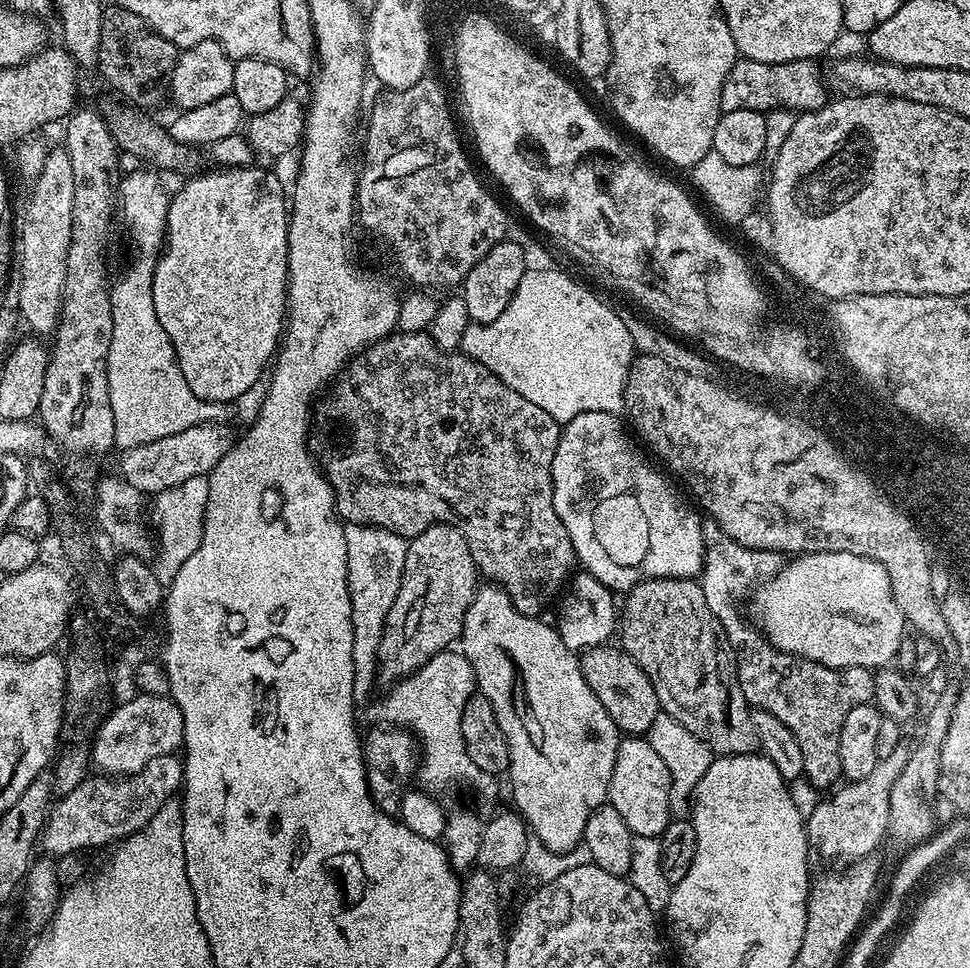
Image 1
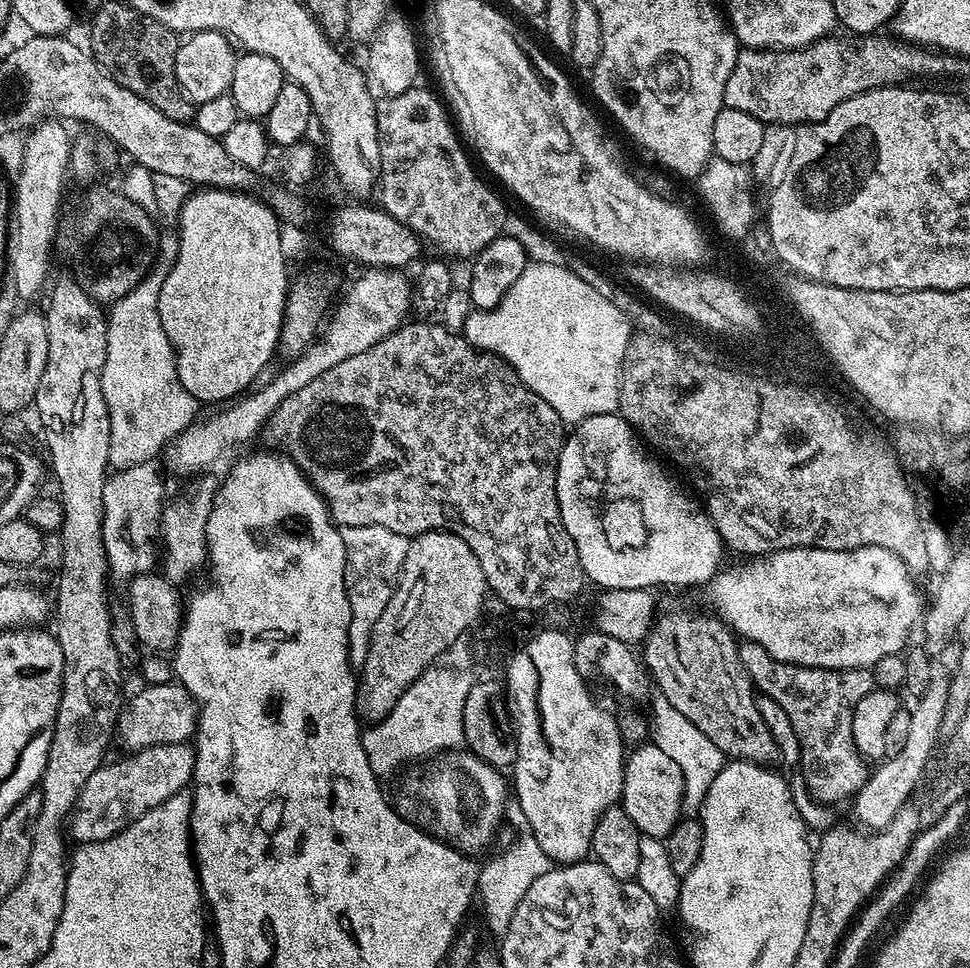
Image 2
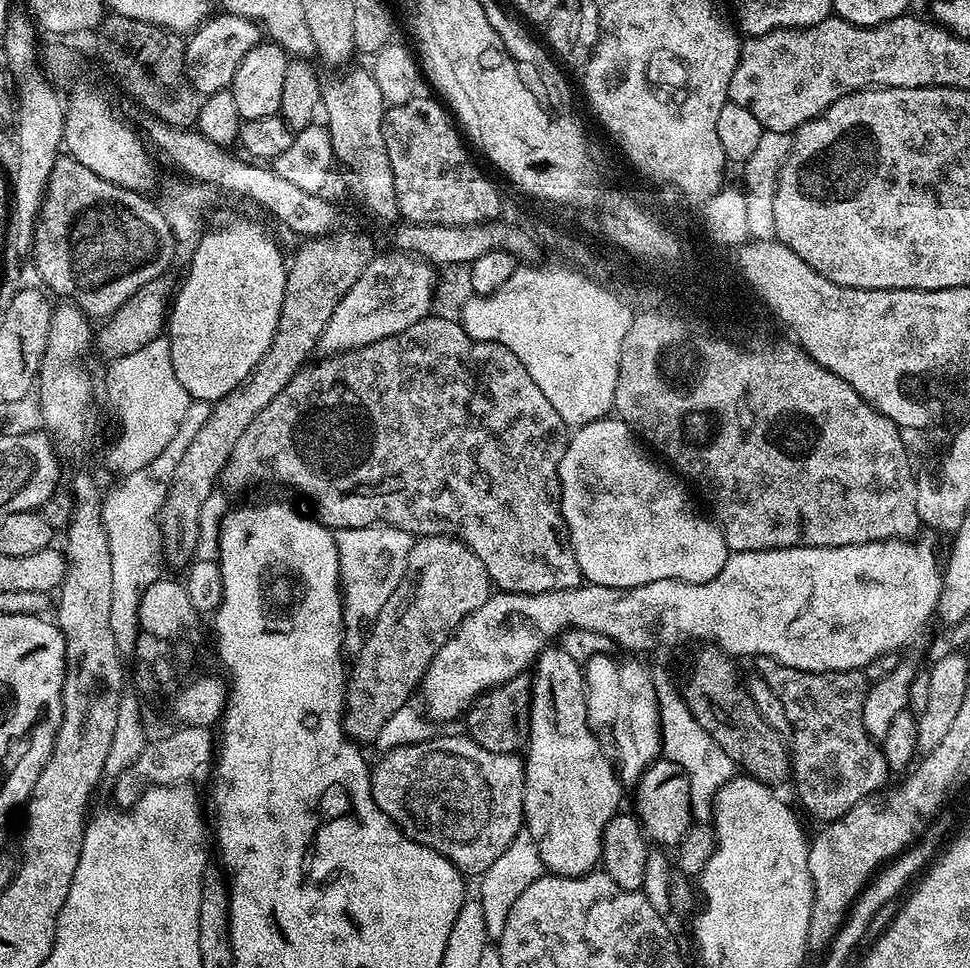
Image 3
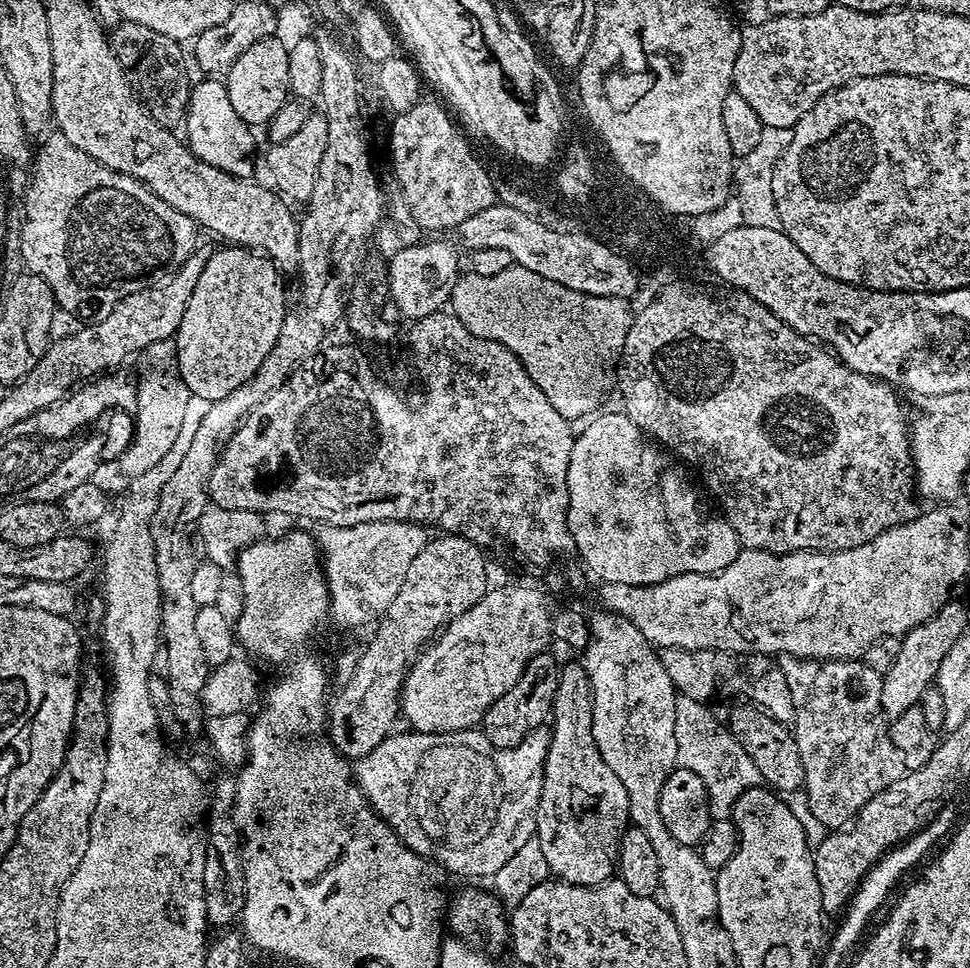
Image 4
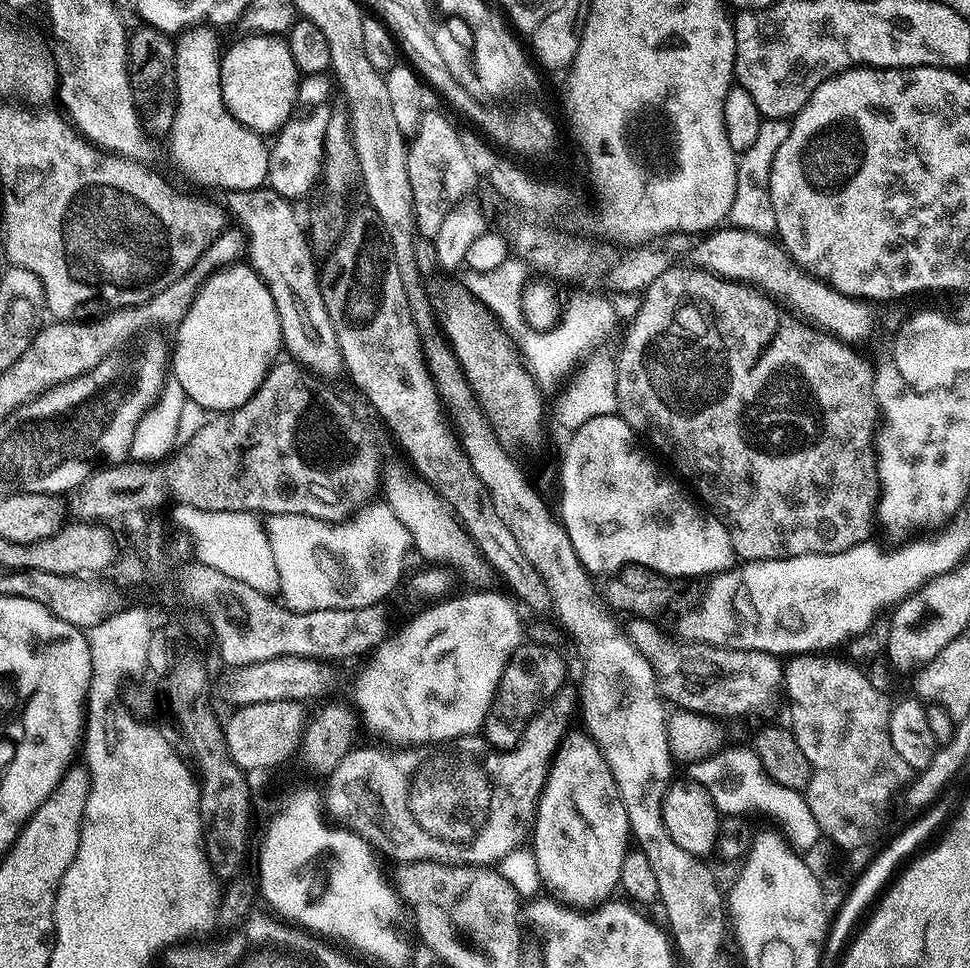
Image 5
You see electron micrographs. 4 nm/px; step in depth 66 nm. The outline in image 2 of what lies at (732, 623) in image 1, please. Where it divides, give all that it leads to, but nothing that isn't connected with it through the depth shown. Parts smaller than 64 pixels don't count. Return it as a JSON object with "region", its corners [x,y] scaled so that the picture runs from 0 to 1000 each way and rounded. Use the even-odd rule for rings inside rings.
{"region":[[[772,661],[762,666],[763,683],[769,696],[775,701],[775,710],[784,719],[793,719],[810,733],[810,742],[814,742],[814,750],[819,750],[819,758],[823,758],[825,772],[825,788],[823,796],[833,813],[833,818],[845,831],[866,831],[877,827],[894,807],[897,801],[896,790],[890,781],[886,781],[878,765],[878,739],[880,729],[893,721],[893,717],[901,714],[899,695],[893,690],[825,690],[822,686],[811,686],[786,671]]]}

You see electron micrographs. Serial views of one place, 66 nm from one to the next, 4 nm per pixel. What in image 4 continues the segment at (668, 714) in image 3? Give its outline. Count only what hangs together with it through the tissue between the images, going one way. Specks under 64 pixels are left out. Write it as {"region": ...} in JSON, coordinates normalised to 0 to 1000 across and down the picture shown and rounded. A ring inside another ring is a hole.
{"region":[[[698,718],[695,736],[697,788],[720,801],[728,812],[734,846],[745,847],[754,842],[756,829],[769,816],[782,813],[787,806],[773,781],[731,731],[725,724]]]}

